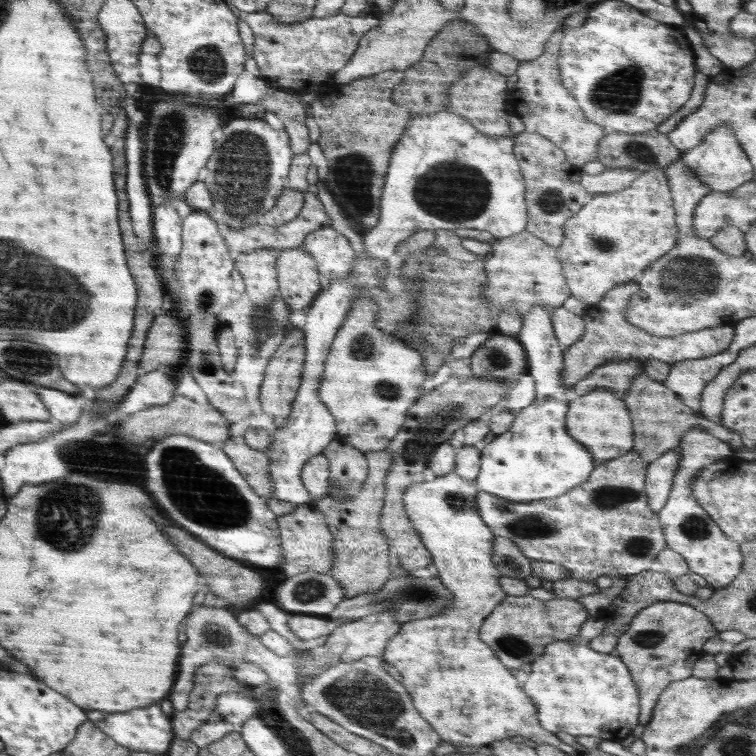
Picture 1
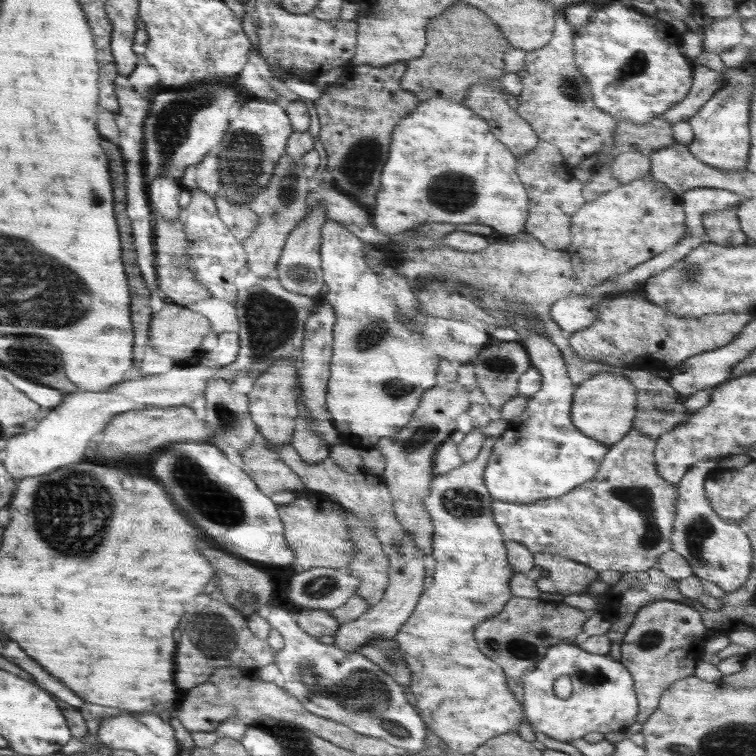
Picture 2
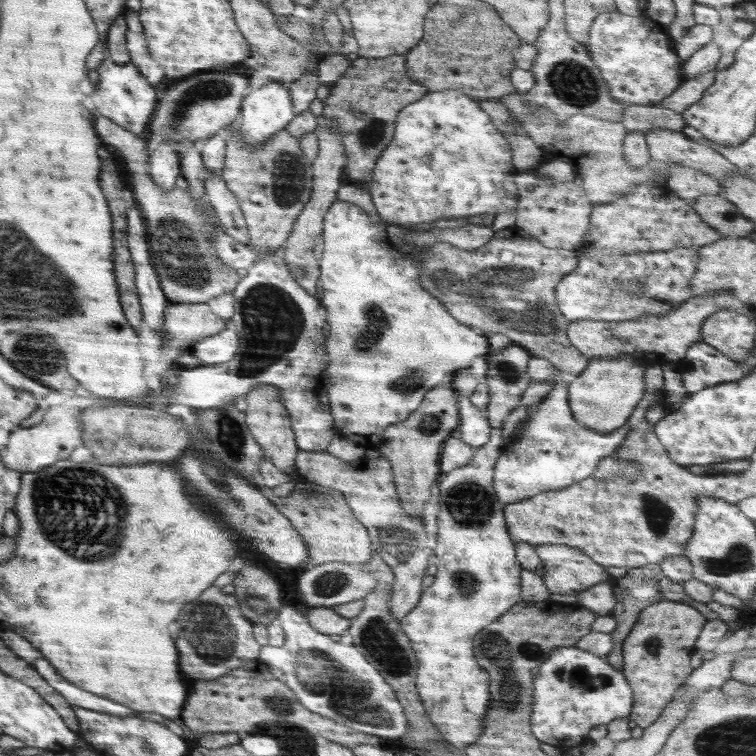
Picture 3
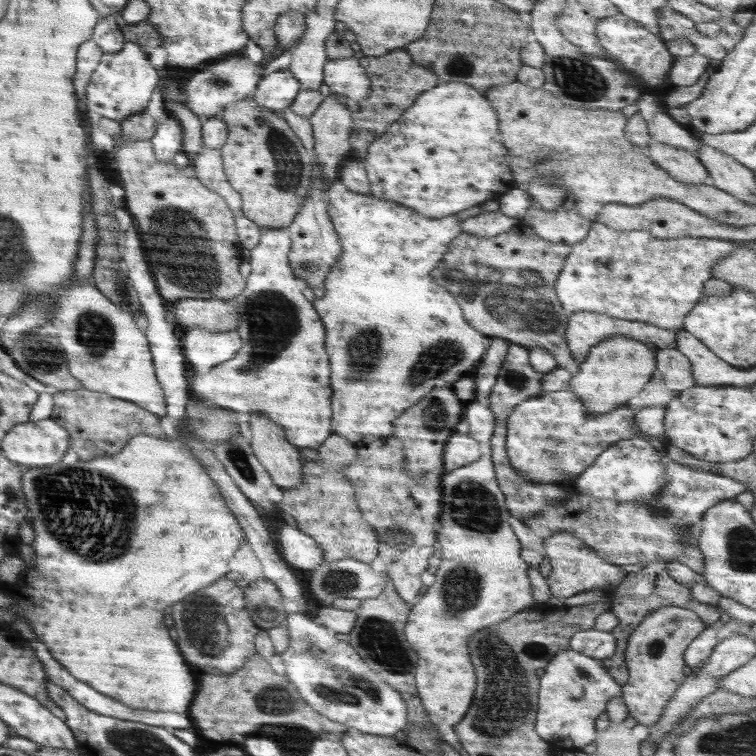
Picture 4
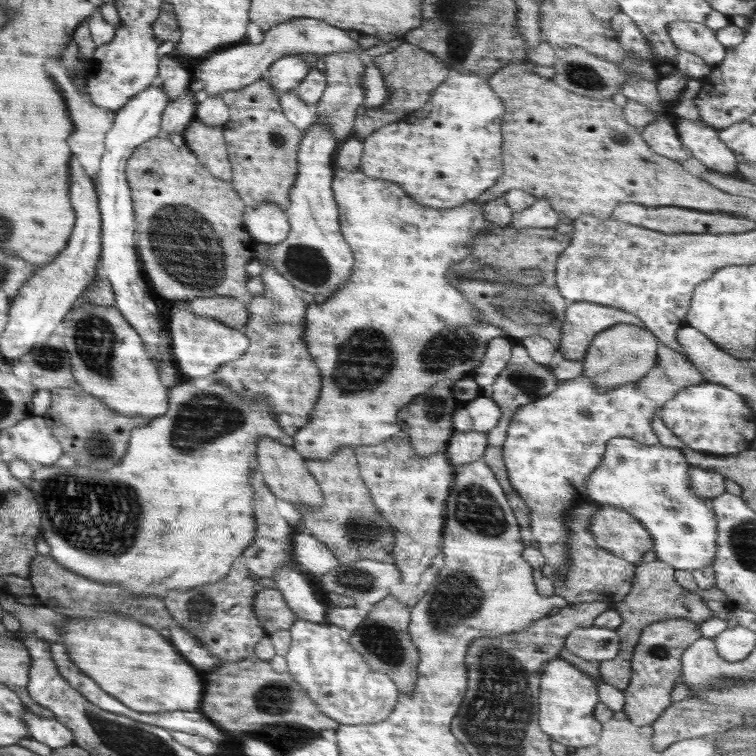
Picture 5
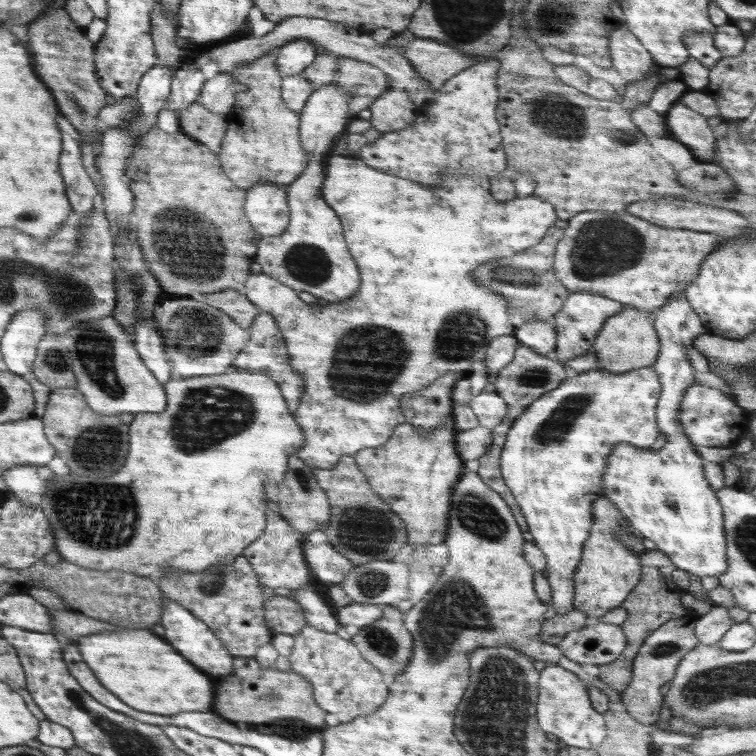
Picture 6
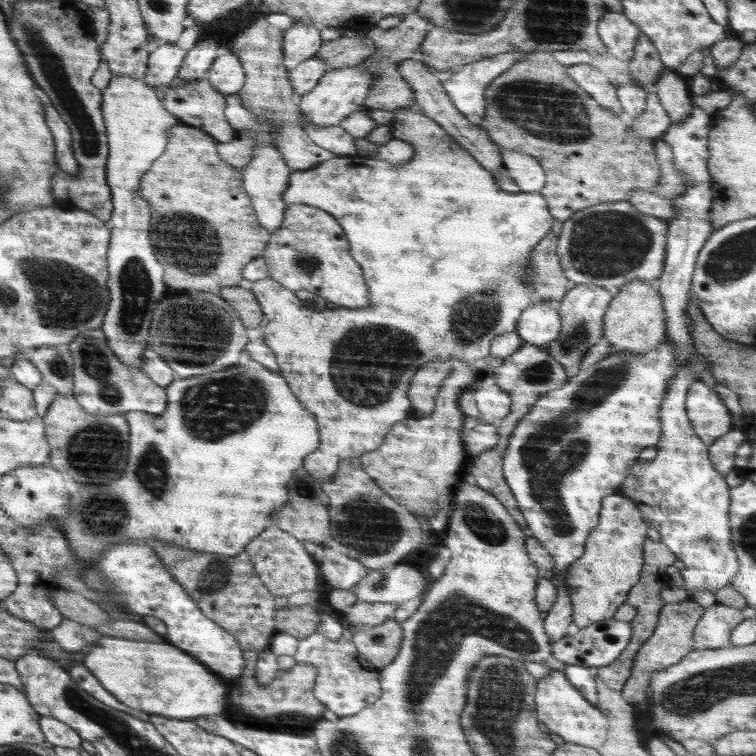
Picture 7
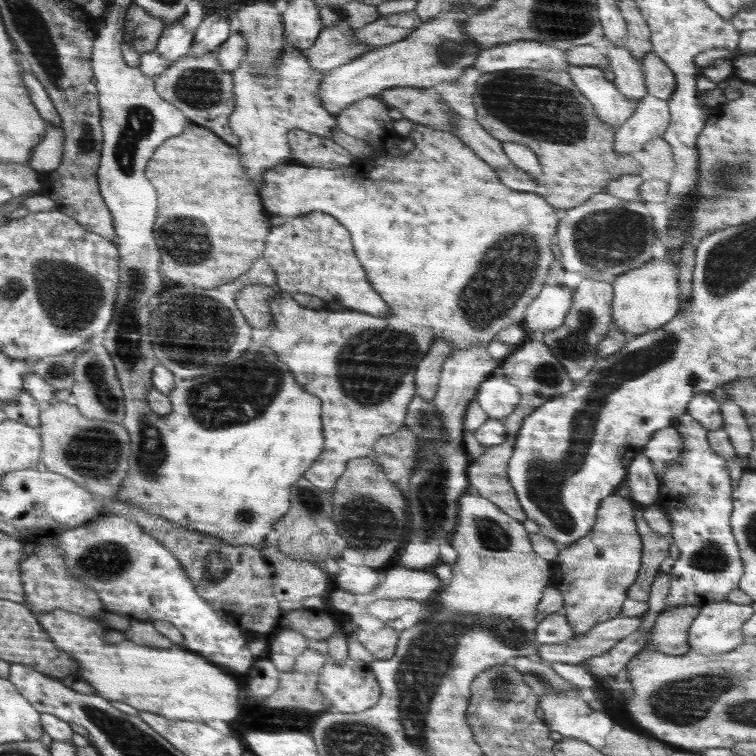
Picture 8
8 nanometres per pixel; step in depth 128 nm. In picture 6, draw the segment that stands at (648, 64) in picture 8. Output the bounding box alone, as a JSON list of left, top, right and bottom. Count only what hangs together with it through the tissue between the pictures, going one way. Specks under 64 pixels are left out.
[664,100,716,163]

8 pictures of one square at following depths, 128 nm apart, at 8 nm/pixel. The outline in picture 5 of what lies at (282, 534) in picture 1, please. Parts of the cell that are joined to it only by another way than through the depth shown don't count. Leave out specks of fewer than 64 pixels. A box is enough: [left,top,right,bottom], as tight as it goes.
[301,447,394,564]

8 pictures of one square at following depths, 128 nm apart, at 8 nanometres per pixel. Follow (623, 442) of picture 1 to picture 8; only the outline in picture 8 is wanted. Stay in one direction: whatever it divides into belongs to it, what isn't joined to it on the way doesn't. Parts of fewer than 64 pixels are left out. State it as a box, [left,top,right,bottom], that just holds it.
[611,258,679,337]

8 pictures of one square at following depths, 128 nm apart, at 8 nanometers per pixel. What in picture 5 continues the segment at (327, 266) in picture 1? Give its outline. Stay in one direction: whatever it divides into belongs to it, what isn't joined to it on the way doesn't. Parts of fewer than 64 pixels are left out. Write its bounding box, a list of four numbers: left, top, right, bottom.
[292,166,505,460]

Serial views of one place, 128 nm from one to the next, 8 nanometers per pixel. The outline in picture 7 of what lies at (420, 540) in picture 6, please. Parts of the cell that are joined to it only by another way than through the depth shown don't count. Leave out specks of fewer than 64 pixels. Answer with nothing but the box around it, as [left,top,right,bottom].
[359,362,480,522]

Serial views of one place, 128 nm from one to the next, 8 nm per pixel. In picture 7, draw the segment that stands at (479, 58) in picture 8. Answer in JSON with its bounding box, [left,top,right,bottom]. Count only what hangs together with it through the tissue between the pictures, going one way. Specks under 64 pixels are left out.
[444,51,528,135]

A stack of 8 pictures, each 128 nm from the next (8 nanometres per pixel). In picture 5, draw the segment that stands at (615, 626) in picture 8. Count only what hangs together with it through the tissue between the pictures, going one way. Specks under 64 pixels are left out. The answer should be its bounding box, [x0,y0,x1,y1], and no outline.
[565,624,620,663]

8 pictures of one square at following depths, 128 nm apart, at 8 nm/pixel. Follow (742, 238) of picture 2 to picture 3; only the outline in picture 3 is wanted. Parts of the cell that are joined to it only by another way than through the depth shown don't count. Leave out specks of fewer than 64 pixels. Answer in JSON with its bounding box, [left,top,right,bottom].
[692,193,754,238]

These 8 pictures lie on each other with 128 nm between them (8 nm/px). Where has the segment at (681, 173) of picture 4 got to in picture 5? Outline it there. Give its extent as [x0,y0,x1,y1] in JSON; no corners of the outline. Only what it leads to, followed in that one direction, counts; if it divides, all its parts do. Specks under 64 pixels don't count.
[641,120,689,162]

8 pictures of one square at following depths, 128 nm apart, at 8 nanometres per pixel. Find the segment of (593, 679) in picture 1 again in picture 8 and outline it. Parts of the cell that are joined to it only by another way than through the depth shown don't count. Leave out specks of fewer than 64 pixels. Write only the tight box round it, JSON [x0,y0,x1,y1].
[539,691,614,751]

